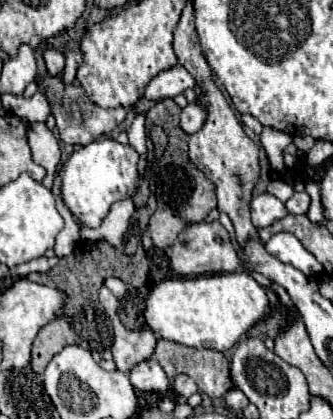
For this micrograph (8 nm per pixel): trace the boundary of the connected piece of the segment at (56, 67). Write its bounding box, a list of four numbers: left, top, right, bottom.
[43,44,63,74]

